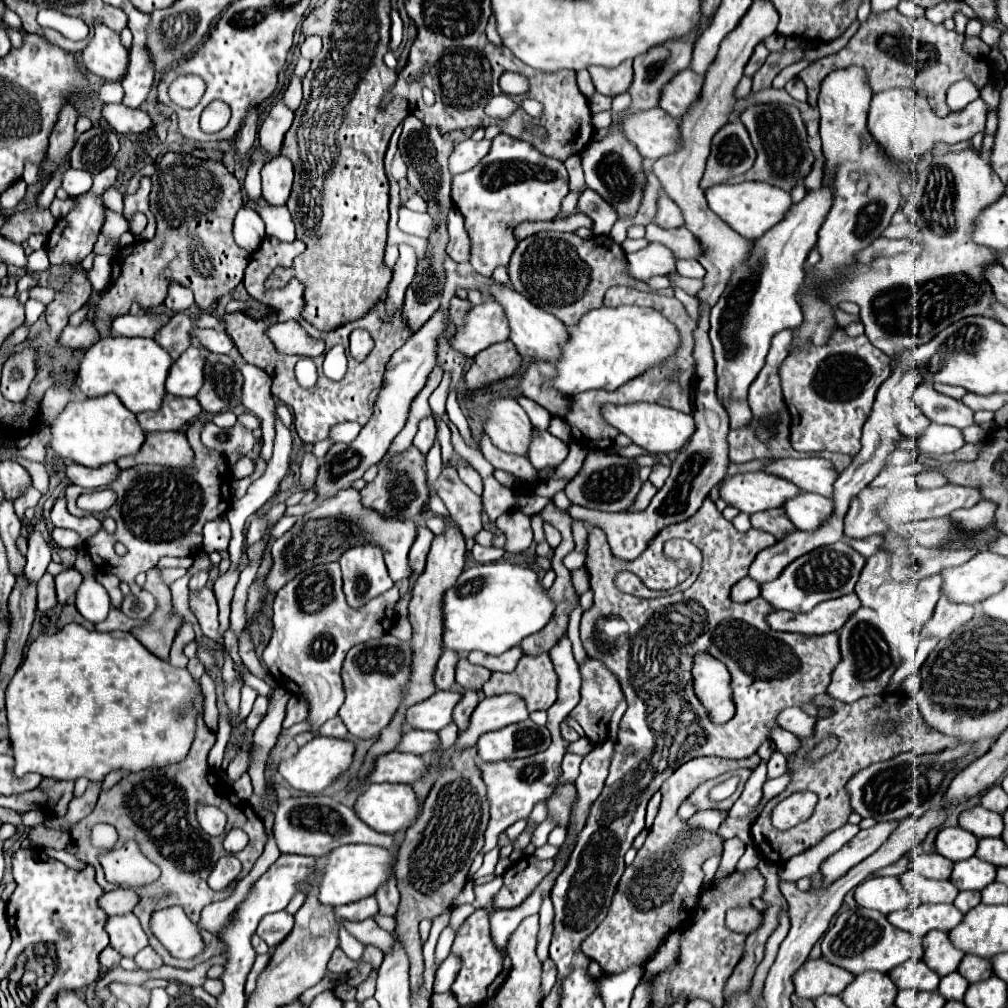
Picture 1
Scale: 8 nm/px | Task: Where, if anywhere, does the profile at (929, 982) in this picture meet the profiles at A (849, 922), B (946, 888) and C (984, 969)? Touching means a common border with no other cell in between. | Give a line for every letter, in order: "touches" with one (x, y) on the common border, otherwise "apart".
A: touches (897, 965)
B: apart
C: apart

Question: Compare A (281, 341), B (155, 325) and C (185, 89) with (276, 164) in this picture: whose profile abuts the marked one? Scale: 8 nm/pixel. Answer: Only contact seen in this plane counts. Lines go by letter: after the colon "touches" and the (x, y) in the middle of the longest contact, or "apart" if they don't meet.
A: apart
B: apart
C: apart

